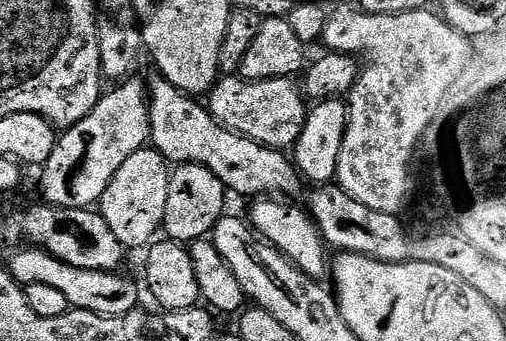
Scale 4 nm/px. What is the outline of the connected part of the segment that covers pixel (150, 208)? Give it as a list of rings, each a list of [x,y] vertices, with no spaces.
[[[155,148],[134,152],[134,156],[130,156],[130,160],[126,160],[126,164],[118,168],[118,172],[114,172],[114,180],[110,180],[106,192],[100,197],[98,209],[106,224],[110,224],[114,236],[118,236],[118,240],[126,248],[147,247],[157,237],[164,225],[171,179],[169,161]]]

